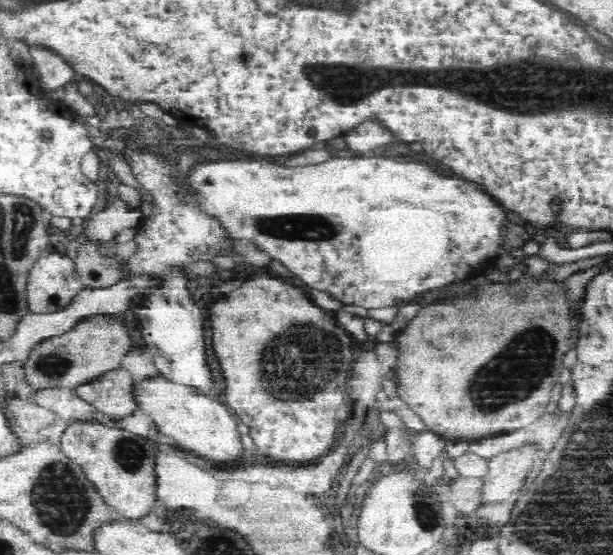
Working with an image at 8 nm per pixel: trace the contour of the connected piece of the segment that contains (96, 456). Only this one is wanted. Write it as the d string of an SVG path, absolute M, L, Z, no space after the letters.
M99 421L74 422L64 430L60 449L62 454L82 468L98 494L126 518L136 520L155 511L158 452L147 437L109 428Z

